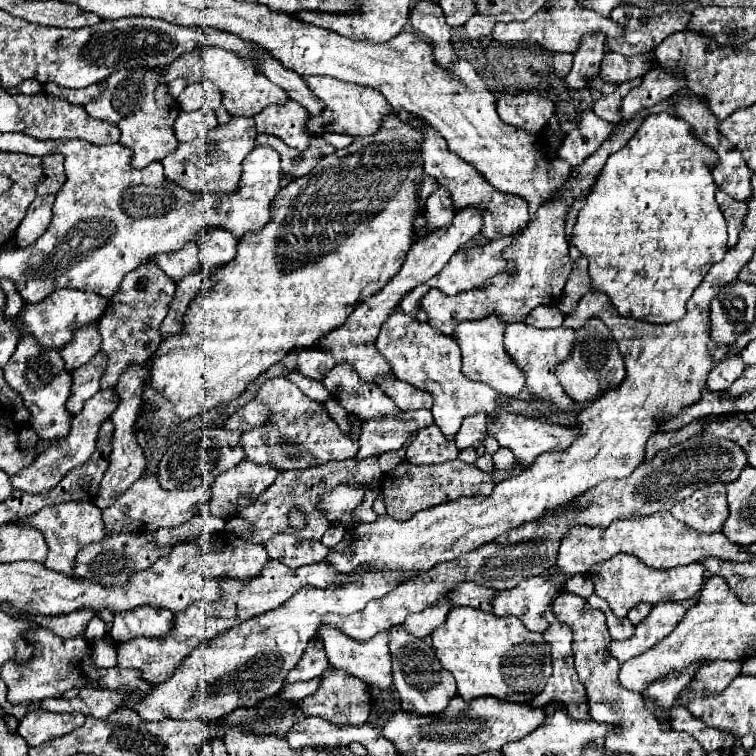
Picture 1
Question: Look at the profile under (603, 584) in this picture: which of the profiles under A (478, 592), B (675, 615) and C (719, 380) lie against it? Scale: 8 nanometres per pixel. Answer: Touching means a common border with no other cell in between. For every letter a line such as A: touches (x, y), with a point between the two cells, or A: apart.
A: apart
B: touches (675, 600)
C: apart

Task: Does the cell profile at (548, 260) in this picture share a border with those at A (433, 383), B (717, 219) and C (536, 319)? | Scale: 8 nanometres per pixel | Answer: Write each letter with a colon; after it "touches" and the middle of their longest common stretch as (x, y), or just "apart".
A: touches (438, 328)
B: touches (627, 141)
C: touches (535, 307)

